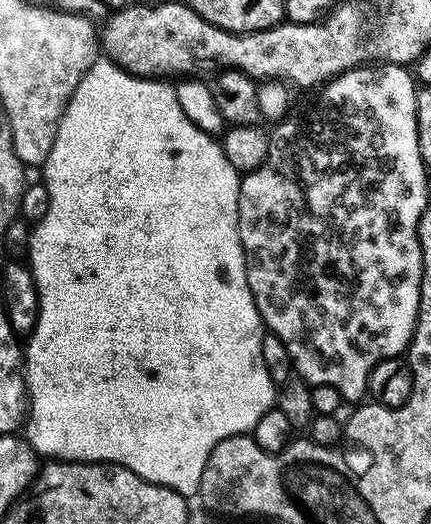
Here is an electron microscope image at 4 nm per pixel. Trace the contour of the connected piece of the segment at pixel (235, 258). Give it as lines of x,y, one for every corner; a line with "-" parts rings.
107,57
97,58
94,66
82,77
78,89
70,97
66,105
63,117
54,137
54,145
42,164
42,182
44,188
50,193
50,205
46,209
46,223
54,223
54,257
56,257
56,275
58,275
58,289
64,289
64,323
66,323
66,343
72,343
72,353
76,353
76,377
86,377
86,443
78,443
78,449
72,451
62,451
66,453
66,461
71,461
75,455
78,457
96,457
96,463
117,463
120,467
130,469
138,477
142,477
151,483
157,483
159,487
169,487
182,496
192,497
199,492
202,481
202,469
206,469
206,461
214,449
222,441
226,441
235,435
247,435
258,425
258,421
270,410
273,410
276,402
277,384
272,382
270,373
266,373
266,361
262,361
262,341
266,334
266,328
260,319
260,314
256,308
254,297
250,293
250,285
246,281
246,256
242,237
238,229
238,197
240,196
241,172
226,161
226,153
223,146
213,136
208,135
186,113
182,113
182,105
178,105
176,88
171,82
160,77
141,77
132,75
125,71
123,67
112,62

